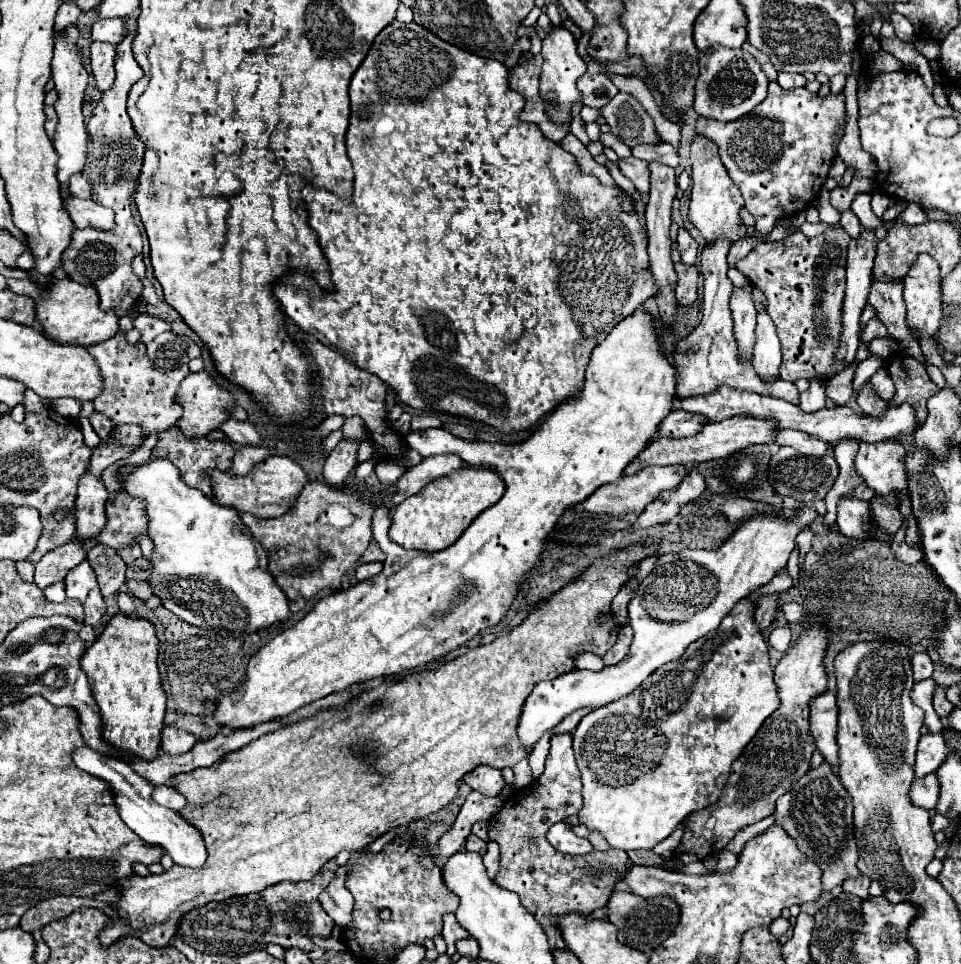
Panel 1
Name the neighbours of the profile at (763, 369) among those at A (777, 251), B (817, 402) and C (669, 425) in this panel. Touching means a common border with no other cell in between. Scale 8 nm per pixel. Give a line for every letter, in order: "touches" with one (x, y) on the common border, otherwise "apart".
A: touches (777, 338)
B: apart
C: apart

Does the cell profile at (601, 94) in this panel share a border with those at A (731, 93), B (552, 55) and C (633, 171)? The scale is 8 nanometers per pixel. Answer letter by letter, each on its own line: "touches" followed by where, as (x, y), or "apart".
A: apart
B: touches (577, 87)
C: apart

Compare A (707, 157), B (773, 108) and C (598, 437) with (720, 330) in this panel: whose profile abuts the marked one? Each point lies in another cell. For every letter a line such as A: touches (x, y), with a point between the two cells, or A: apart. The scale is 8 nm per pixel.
A: touches (720, 239)
B: touches (727, 255)
C: touches (676, 376)

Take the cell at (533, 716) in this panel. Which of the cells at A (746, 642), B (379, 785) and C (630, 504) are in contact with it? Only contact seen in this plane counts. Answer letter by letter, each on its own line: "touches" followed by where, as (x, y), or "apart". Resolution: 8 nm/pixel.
A: touches (676, 658)
B: touches (525, 701)
C: apart

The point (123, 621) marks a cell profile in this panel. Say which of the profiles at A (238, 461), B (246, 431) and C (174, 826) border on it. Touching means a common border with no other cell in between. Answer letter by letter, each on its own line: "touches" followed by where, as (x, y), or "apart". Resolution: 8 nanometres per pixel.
A: apart
B: apart
C: touches (120, 760)

